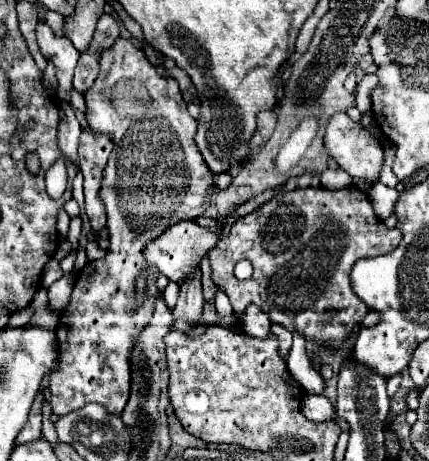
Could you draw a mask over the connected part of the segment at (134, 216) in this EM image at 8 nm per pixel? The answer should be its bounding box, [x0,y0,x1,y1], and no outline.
[50,39,214,415]

